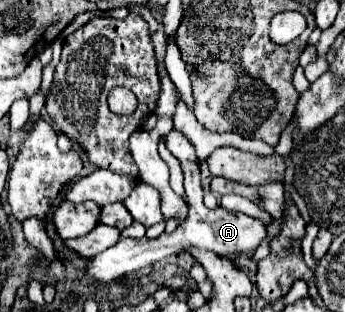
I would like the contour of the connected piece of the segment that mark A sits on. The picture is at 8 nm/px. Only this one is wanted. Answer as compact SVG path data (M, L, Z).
M171 130L167 134L167 148L173 156L177 156L181 160L181 168L185 174L185 194L187 194L187 204L189 204L189 216L187 220L175 228L175 232L163 232L159 238L121 238L115 246L103 250L101 254L97 254L91 264L87 274L93 276L99 284L105 284L113 278L125 276L129 272L137 272L141 268L151 266L153 262L159 260L167 260L187 248L199 248L199 250L211 250L219 256L233 256L239 252L255 252L263 240L269 240L269 228L265 222L251 218L243 212L229 212L229 210L209 210L203 204L203 190L201 190L201 182L199 182L199 166L197 166L197 156L195 150L191 146L191 142L177 130Z

